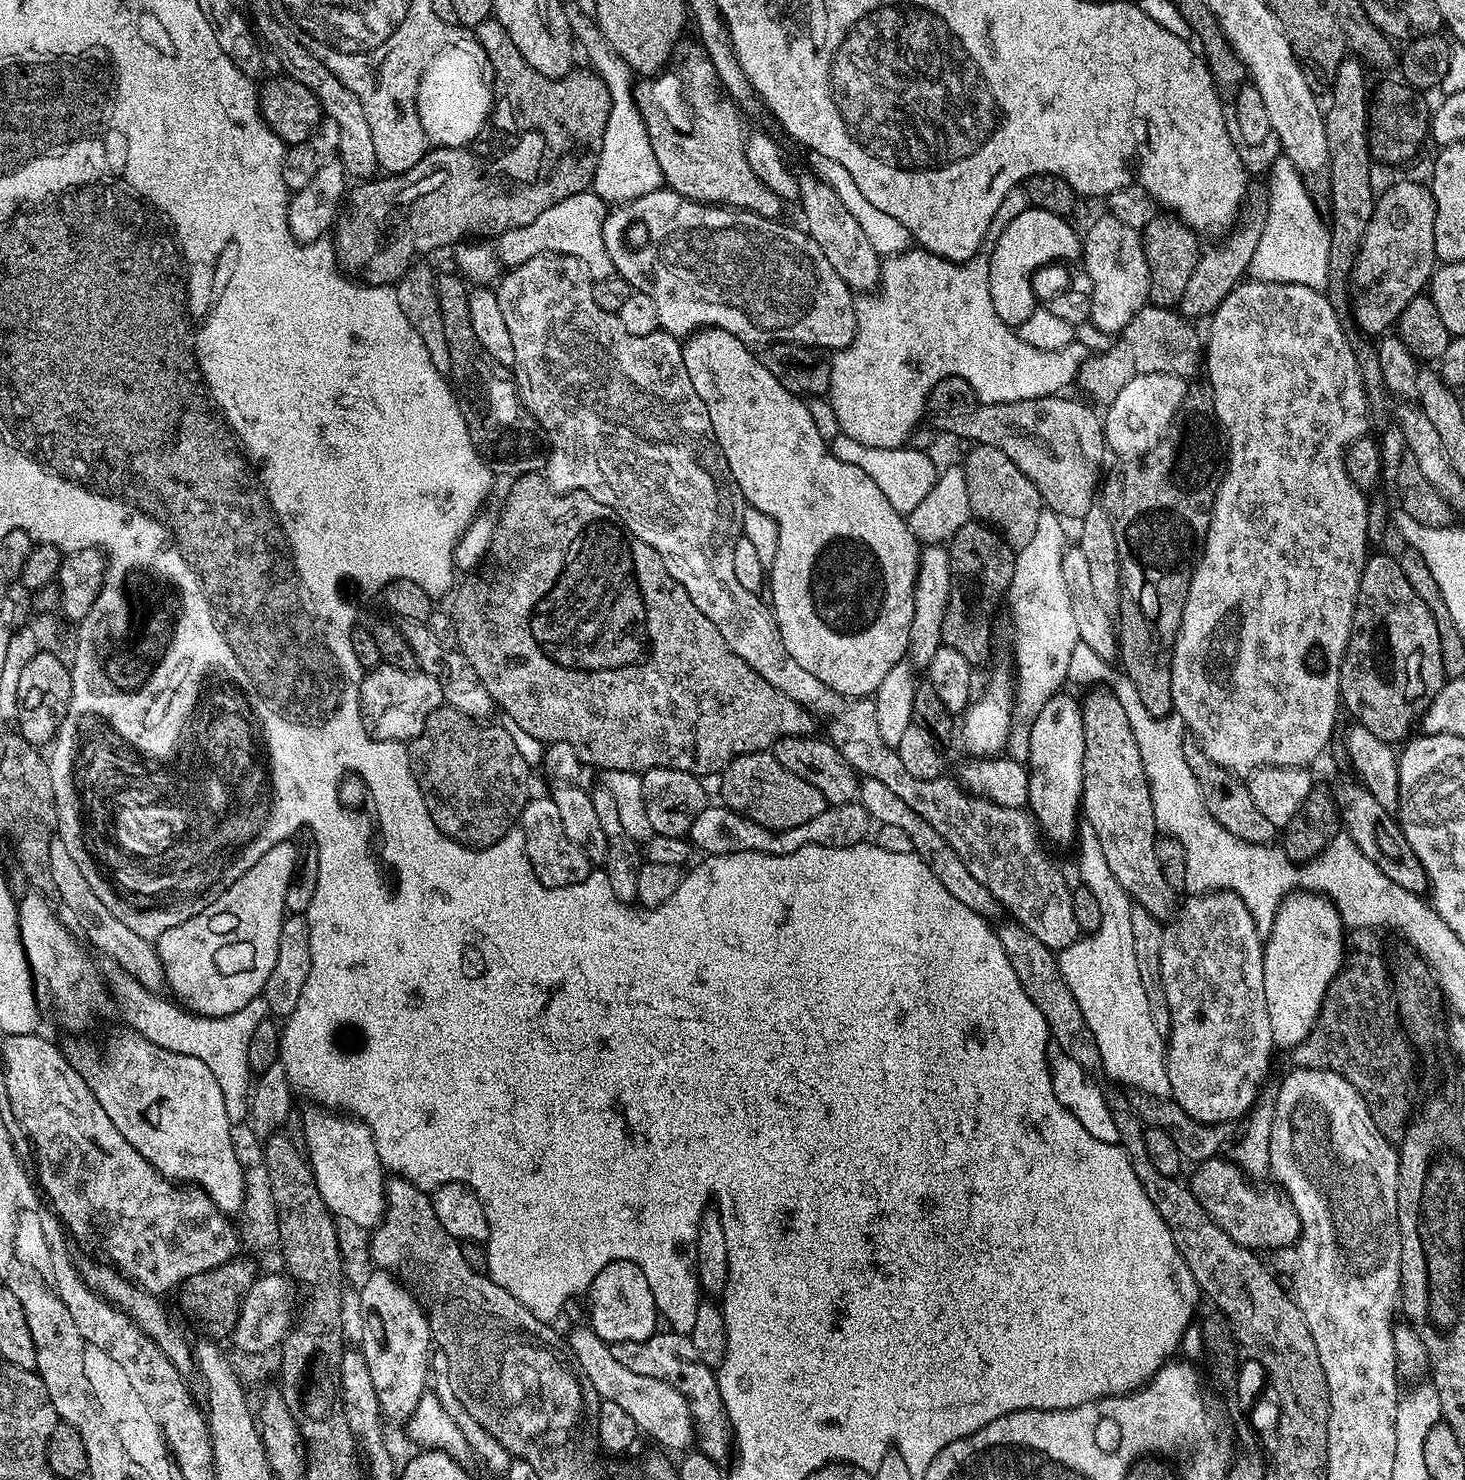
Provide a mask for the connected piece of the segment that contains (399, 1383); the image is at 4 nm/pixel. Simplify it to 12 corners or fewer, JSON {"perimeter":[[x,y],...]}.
{"perimeter":[[395,1275],[360,1292],[362,1351],[381,1413],[406,1422],[426,1391],[427,1311]]}

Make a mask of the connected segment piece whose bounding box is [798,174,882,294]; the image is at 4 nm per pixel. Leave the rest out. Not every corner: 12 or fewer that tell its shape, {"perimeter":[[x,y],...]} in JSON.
{"perimeter":[[798,180],[806,231],[856,294],[879,285],[882,257],[838,194]]}

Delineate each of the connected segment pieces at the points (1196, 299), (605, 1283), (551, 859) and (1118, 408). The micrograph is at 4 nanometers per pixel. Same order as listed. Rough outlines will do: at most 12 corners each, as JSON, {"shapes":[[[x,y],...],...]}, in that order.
{"shapes":[[[1253,191],[1226,244],[1205,251],[1179,311],[1207,317],[1247,275],[1267,220]],[[615,1260],[586,1293],[586,1320],[607,1344],[656,1335],[646,1274]],[[551,795],[529,799],[518,824],[529,865],[547,888],[594,871],[566,838]],[[1142,373],[1103,413],[1120,458],[1147,454],[1168,432],[1188,384]]]}

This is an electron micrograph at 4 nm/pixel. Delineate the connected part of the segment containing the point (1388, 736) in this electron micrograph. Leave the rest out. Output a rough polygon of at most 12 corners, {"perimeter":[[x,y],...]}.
{"perimeter":[[1369,555],[1340,671],[1351,719],[1396,746],[1445,679],[1434,614]]}

